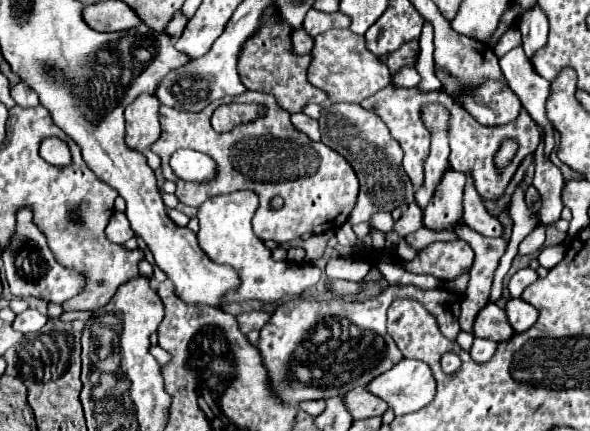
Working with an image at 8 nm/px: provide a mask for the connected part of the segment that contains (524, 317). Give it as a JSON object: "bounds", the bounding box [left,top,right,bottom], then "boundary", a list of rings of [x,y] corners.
{"bounds":[506,299,538,333],"boundary":[[[510,299],[506,303],[506,313],[508,313],[510,325],[518,333],[528,331],[536,323],[536,319],[538,319],[538,309],[532,307],[530,303],[522,301],[522,299]]]}

